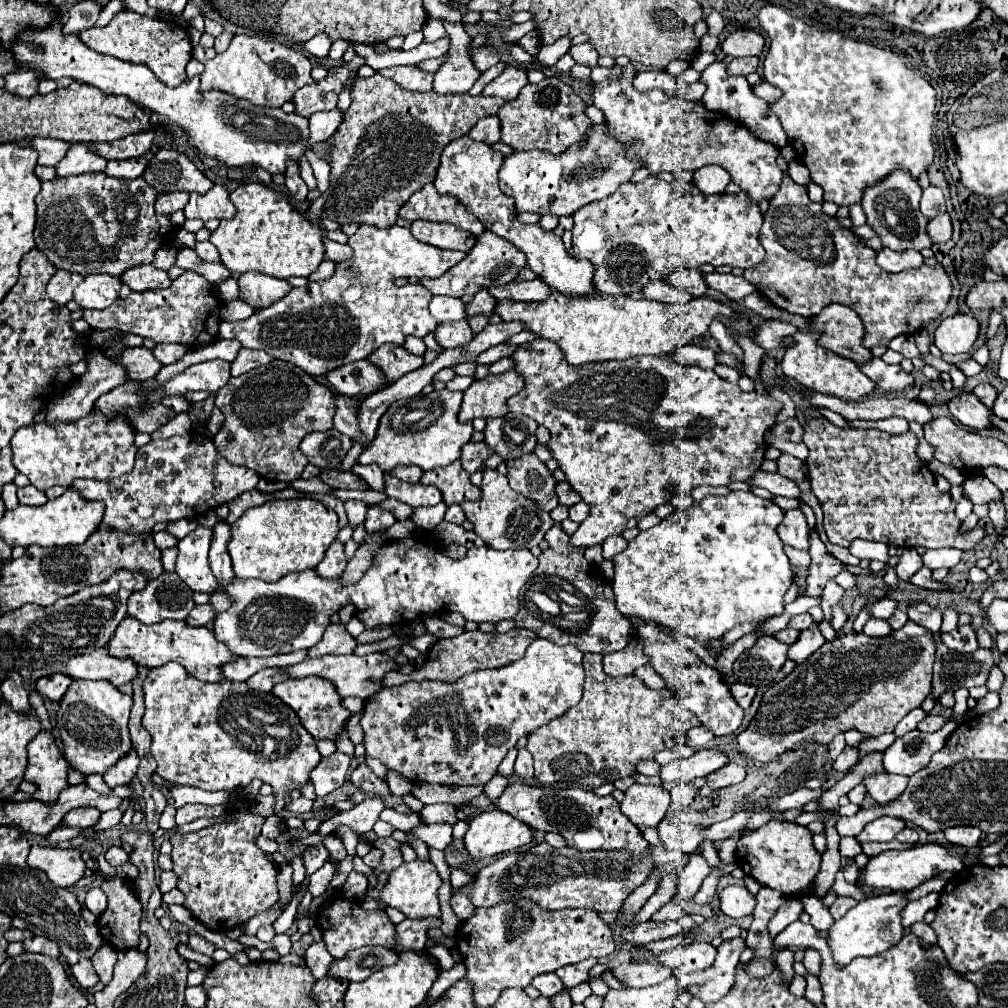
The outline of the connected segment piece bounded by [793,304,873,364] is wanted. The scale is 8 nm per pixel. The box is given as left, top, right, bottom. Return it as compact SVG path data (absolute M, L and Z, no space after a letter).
M841 304L825 306L817 316L807 322L803 316L793 316L793 324L799 330L821 332L819 344L827 350L833 350L839 356L845 356L857 364L865 364L873 358L871 350L863 346L865 328L859 316Z

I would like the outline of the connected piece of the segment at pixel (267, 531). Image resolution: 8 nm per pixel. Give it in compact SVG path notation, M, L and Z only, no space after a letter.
M309 498L293 500L269 500L261 506L249 508L237 522L231 524L233 540L229 542L229 554L237 578L261 578L265 582L277 582L289 572L315 568L325 550L337 538L339 524L337 514L321 502Z

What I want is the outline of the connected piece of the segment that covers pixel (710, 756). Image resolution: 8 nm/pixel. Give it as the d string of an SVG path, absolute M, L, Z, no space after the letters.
M717 748L697 750L691 758L665 764L661 768L661 780L663 780L663 784L691 782L699 776L709 776L711 772L723 768L727 762L729 762L729 758L723 752L719 752Z

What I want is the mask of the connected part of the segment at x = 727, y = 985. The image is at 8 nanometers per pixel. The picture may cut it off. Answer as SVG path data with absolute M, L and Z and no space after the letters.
M741 938L723 942L717 948L717 960L713 966L679 978L679 988L683 992L691 992L691 996L703 1000L705 1004L713 1004L721 1000L735 984L735 968L739 964L739 956L745 950L745 942Z

